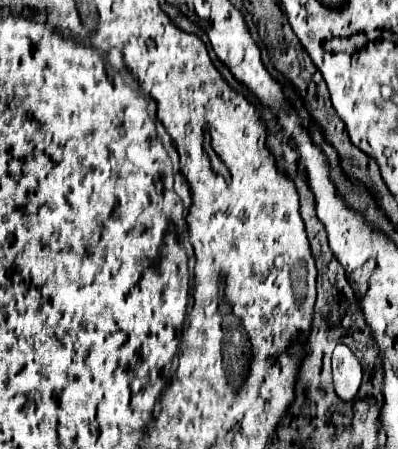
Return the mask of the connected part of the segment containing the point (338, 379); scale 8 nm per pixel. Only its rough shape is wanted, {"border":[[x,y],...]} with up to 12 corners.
{"border":[[345,344],[335,347],[331,369],[336,394],[354,399],[363,373]]}

